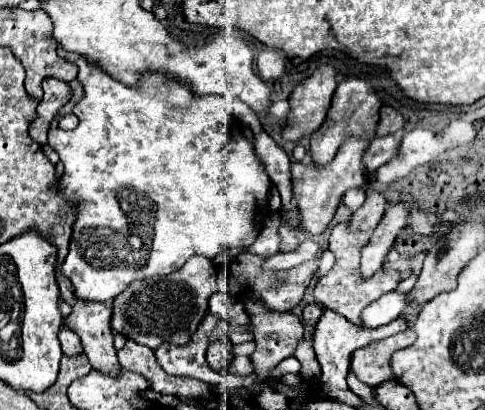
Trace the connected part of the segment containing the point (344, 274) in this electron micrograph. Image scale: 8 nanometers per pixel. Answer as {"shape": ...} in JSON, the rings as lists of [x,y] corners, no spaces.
{"shape":[[[348,222],[336,224],[332,228],[332,234],[330,234],[330,250],[336,256],[336,264],[324,278],[318,280],[318,284],[314,288],[314,298],[320,306],[342,314],[344,318],[348,318],[356,326],[362,326],[360,312],[370,302],[378,300],[382,294],[386,294],[390,290],[396,290],[400,280],[402,280],[400,272],[390,268],[388,262],[384,262],[382,268],[372,278],[362,278],[362,274],[360,274],[360,254],[362,254],[362,248],[370,242],[370,236],[372,236],[372,232],[360,232],[360,230],[354,232],[354,230],[350,230]]]}

